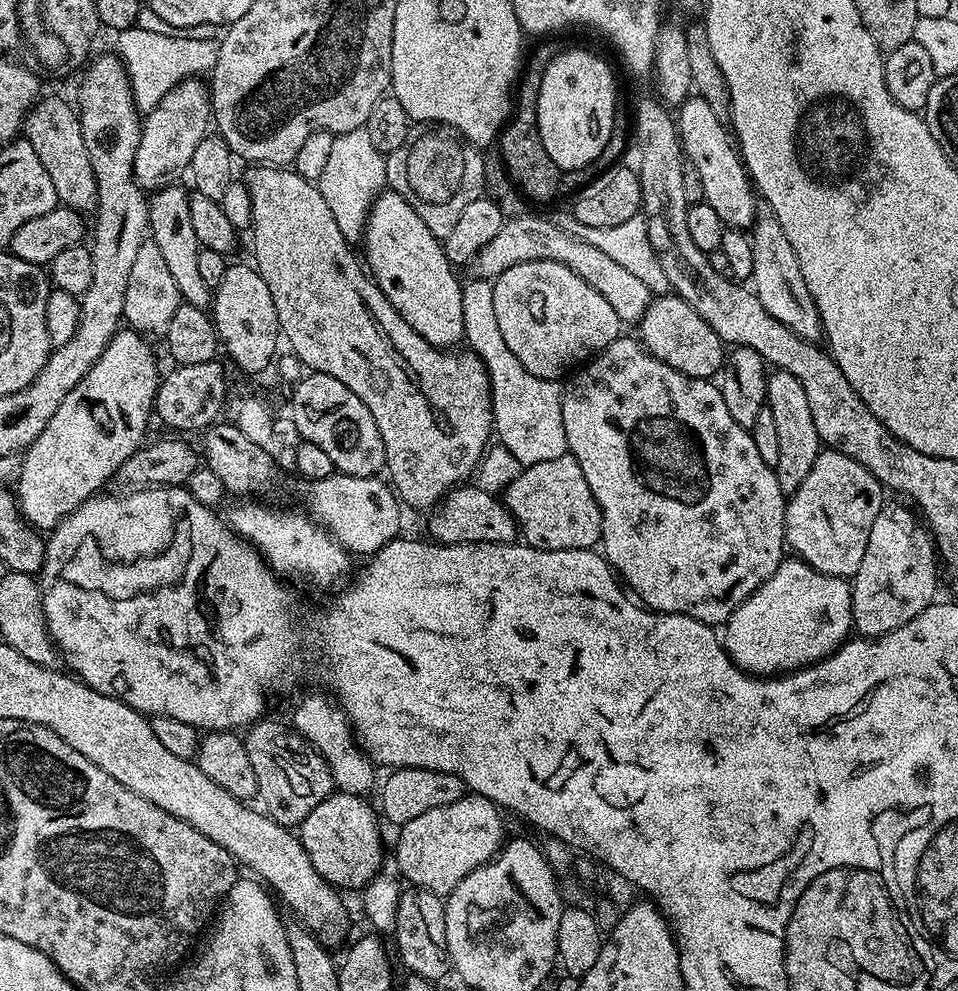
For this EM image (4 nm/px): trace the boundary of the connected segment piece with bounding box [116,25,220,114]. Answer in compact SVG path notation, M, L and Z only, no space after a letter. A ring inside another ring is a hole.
M136 25L121 29L117 36L117 55L127 67L135 104L144 114L155 109L162 98L181 81L209 73L217 62L220 49L220 40L217 37L200 38L198 34L157 34L151 33L150 30L142 30Z

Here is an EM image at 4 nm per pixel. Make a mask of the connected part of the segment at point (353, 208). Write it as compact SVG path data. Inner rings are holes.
M365 128L334 135L334 146L330 149L318 187L322 198L326 198L326 206L330 206L330 210L334 212L334 222L338 222L338 230L342 230L349 242L359 241L363 237L368 211L385 187L388 178L385 159L385 153L374 150L374 141Z

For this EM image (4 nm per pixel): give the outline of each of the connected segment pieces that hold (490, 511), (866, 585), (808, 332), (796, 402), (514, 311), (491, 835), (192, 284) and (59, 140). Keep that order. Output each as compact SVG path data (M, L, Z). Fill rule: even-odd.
M472 482L448 491L429 516L427 535L437 544L510 544L518 536L516 520L503 501Z
M885 503L870 528L862 563L851 581L855 633L865 639L885 636L928 608L936 598L936 564L938 568L934 542L917 515L900 504Z
M757 203L756 221L751 226L750 239L754 250L754 270L750 284L758 302L762 302L762 306L766 306L766 310L774 314L778 322L782 322L782 326L794 330L798 338L819 341L824 335L824 323L818 314L818 306L810 290L806 290L802 266L798 266L798 254L794 254L794 246L790 246L790 238L786 238L770 205Z
M779 370L768 377L768 398L766 406L770 414L774 414L774 427L778 429L778 462L775 464L776 477L785 494L790 494L810 474L810 466L814 466L814 458L822 451L820 435L814 430L814 417L810 414L810 406L806 399L806 390L794 374Z
M539 260L510 266L510 270L496 277L492 289L494 311L498 317L498 327L502 330L502 338L506 338L506 346L510 346L514 358L518 358L518 362L522 362L522 366L526 366L526 370L538 378L559 381L577 366L591 360L597 352L610 346L610 342L621 335L622 325L618 314L614 314L614 306L610 306L610 302L606 302L606 298L602 298L594 286L578 278L578 274L574 274L574 270L562 262Z
M465 794L450 806L426 810L426 814L419 818L399 825L400 837L396 840L394 855L401 877L411 887L430 890L441 898L447 897L466 874L478 870L499 853L506 840L503 818L501 809L485 796Z
M173 182L166 188L155 189L148 196L148 232L150 240L157 244L163 261L167 263L167 269L170 270L171 277L180 291L181 301L190 306L207 309L212 303L214 292L202 282L198 271L201 246L190 219L189 189L179 188L178 185L179 183Z
M45 95L37 99L33 109L24 120L23 139L34 146L34 154L46 166L50 182L54 182L54 194L65 208L72 208L81 214L91 213L95 209L98 186L94 182L94 170L86 150L86 138L82 138L82 126L75 107L56 96Z

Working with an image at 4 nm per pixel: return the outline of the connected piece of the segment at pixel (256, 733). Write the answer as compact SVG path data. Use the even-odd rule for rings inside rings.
M261 718L243 733L246 754L250 754L250 763L254 769L254 778L258 778L258 800L261 800L263 811L273 820L285 826L299 826L308 819L311 812L324 802L327 796L333 795L332 771L320 753L303 740L291 727L283 728L269 718Z

